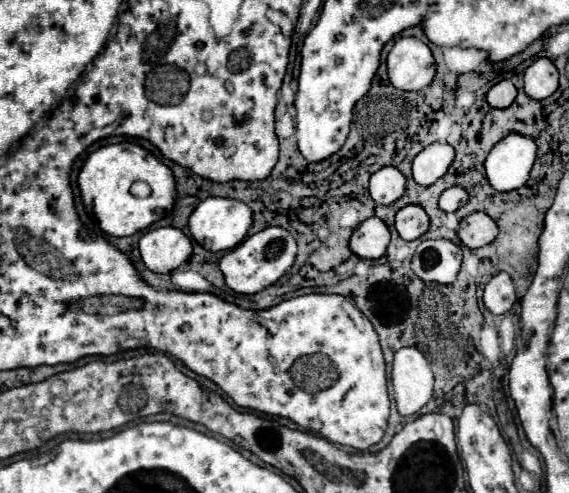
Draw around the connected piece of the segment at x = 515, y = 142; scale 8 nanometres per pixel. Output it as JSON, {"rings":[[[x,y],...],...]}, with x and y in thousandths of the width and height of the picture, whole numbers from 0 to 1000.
{"rings":[[[898,268],[866,296],[852,325],[859,373],[877,389],[898,389],[916,381],[930,365],[940,316],[940,284],[933,284],[933,276]]]}

